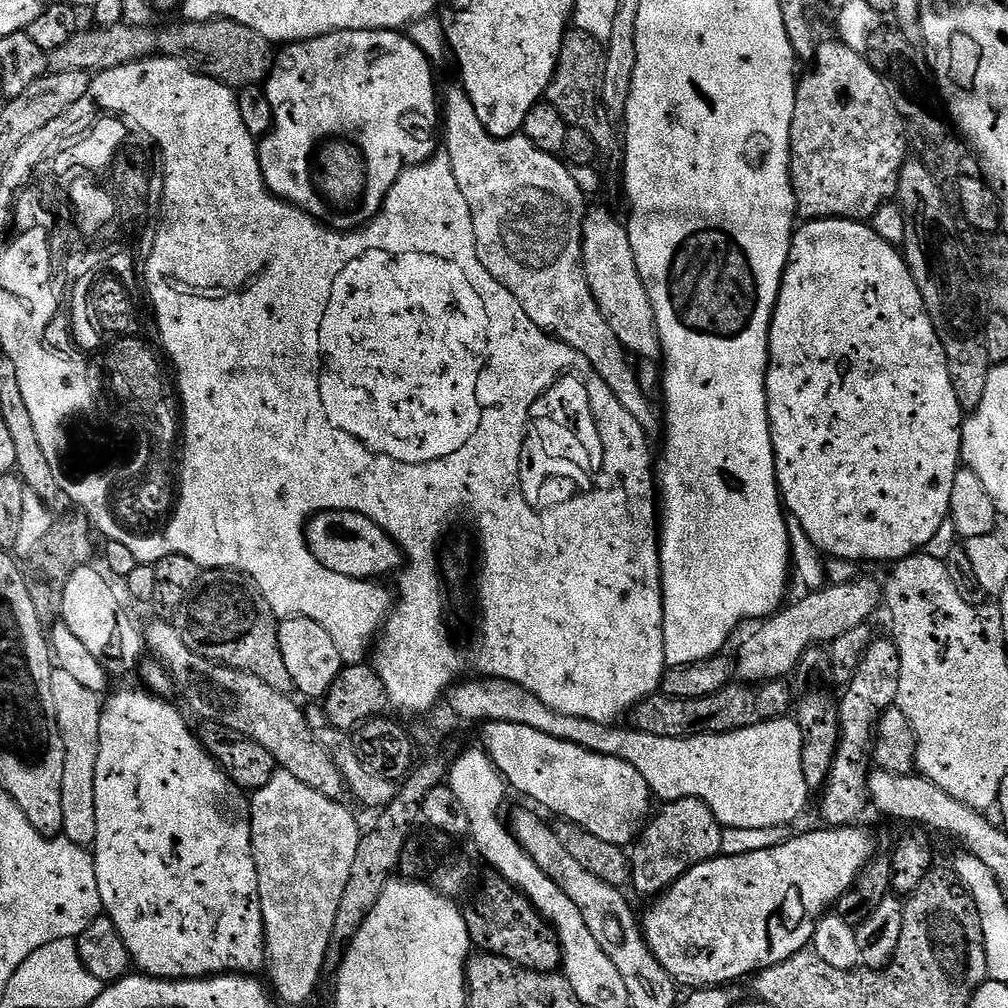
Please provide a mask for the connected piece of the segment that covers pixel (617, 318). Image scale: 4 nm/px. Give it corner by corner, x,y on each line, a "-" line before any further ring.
596,208
593,212
591,209
584,218
582,254
584,273
594,294
594,302
598,302
602,318
606,318
610,330
614,330
625,352
640,360
659,361
662,353
660,335
656,333
656,315
646,294
646,286
638,274
628,229
622,220
611,216
604,208

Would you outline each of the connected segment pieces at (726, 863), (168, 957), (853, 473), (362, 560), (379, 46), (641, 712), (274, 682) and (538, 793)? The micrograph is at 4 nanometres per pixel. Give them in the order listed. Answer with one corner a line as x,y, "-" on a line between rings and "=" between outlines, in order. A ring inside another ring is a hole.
820,826
817,832
804,832
801,836
789,835
786,842
774,846
770,850
754,850
754,854
738,854
737,856
719,855
713,860
702,862
698,866
689,868
688,873
682,878
673,882
668,891
655,897
652,909
642,920
644,939
648,941
650,950
654,954
656,961
670,974
677,985
688,990
699,990
702,988
714,988
717,986
731,985
731,980
740,980
751,977
753,974
761,972
764,968
769,968
775,964
786,962
794,954
805,951
813,943
816,924
826,915
840,899
849,892
852,884
860,876
861,870
872,863
877,855
876,840
861,826
849,826
847,828
829,828
=
147,690
141,692
120,692
117,696
109,695
106,700
106,718
100,722
100,745
98,746
98,762
96,763
96,773
94,774
94,814
98,814
98,834
94,845
94,863
96,866
96,891
100,895
101,909
114,922
118,934
122,934
122,942
126,942
129,961
136,964
141,973
145,976
157,976
160,980
198,980
207,978
213,974
256,974
256,971
263,969
266,964
266,953
264,950
264,919
262,918
262,906
258,898
258,874
256,873
256,863
252,853
252,810
250,800
241,789
237,788
232,780
220,768
220,765
213,760
212,755
200,745
199,739
188,729
188,724
184,721
184,716
175,708
168,704
167,699
161,698
=
810,220
801,225
792,233
788,267
780,283
768,335
766,398
780,498
791,519
796,520
806,534
810,534
810,542
814,542
825,557
887,562
904,560
927,549
938,530
949,523
950,490
954,490
954,478
962,467
960,447
966,413
958,402
958,394
954,394
954,382
950,382
946,350
942,350
934,322
903,255
893,245
878,238
871,226
858,220
=
320,512
309,520
306,535
308,538
308,549
310,550
310,554
314,558
318,558
318,562
322,562
322,566
326,566
326,570
334,570
334,574
342,574
351,580
372,580
373,578
380,578
376,576
388,576
391,572
396,574
401,571
402,553
399,546
390,539
390,537
386,534
386,530
379,528
379,526
377,526
377,524
363,512
=
372,28
371,30
346,30
345,32
325,32
323,36
314,38
313,40
297,40
287,46
281,47
275,53
272,71
268,73
266,81
266,91
270,98
270,106
274,110
274,122
268,135
259,141
258,151
260,154
260,169
264,175
264,184
268,187
268,191
274,193
280,200
285,200
287,204
294,205
295,208
301,208
306,214
310,214
314,219
319,220
328,225
333,230
355,230
364,227
369,220
376,217
384,199
388,196
388,191
394,186
394,182
400,179
400,175
404,173
404,169
409,162
423,162
431,160
438,148
438,96
436,100
436,84
432,81
433,61
426,58
426,54
422,54
422,50
418,50
418,46
414,46
414,42
403,31
400,30
381,30
=
764,681
762,684
747,685
743,682
729,684
706,698
674,698
663,694
653,694
639,700
630,713
631,723
637,732
654,734
658,738
678,738
679,736
713,736
750,726
764,721
785,717
794,702
785,681
=
209,568
201,571
192,596
180,607
180,611
175,613
174,623
178,634
182,638
182,642
186,642
186,646
190,646
193,654
199,656
201,660
212,660
216,664
225,664
227,668
236,668
240,672
254,674
258,678
262,678
262,682
266,682
266,686
271,686
278,694
292,694
296,692
294,678
290,678
290,673
286,670
286,662
282,659
282,646
278,646
278,630
280,626
277,614
270,606
270,602
266,602
266,598
261,594
260,587
257,586
256,581
252,580
249,576
243,576
240,572
231,572
228,568
=
487,721
480,732
479,743
483,751
488,753
494,766
504,777
507,787
533,800
533,805
541,804
549,808
561,821
570,824
581,824
594,838
602,838
602,842
610,842
628,846
639,837
646,821
649,819
648,803
653,803
652,791
646,786
646,778
630,766
622,758
614,758
606,754
598,754
586,750
582,746
574,746
574,742
562,742
558,738
550,738
550,734
542,734
542,730
534,730
530,726
518,726
514,722

